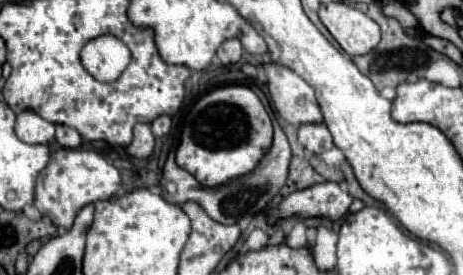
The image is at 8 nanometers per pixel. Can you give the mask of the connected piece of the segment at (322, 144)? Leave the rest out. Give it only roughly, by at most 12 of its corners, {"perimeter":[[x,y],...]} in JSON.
{"perimeter":[[326,123],[298,127],[298,141],[308,153],[320,155],[332,147]]}

